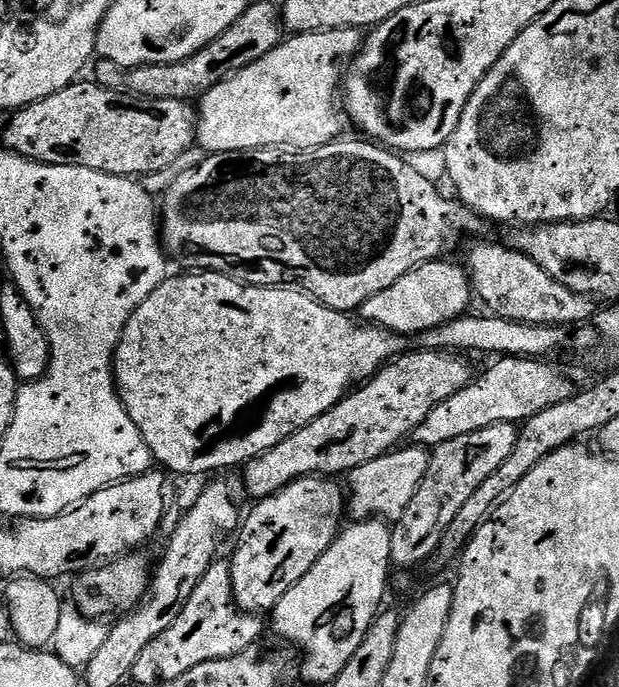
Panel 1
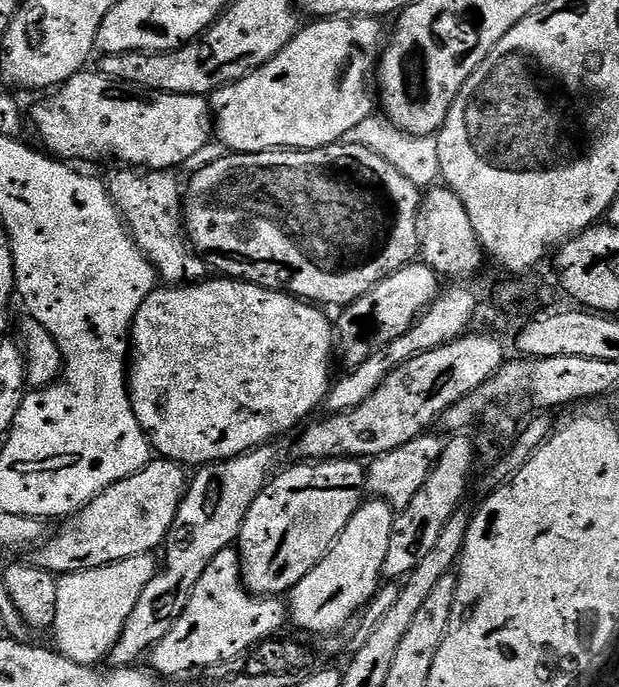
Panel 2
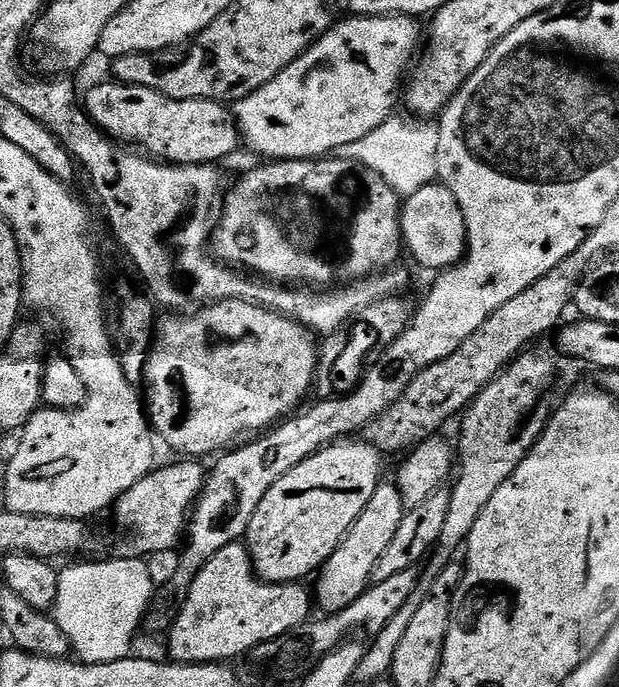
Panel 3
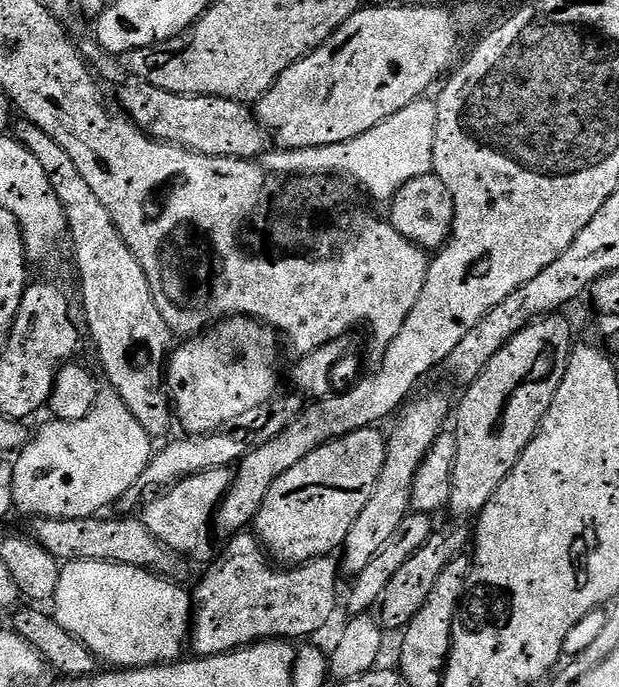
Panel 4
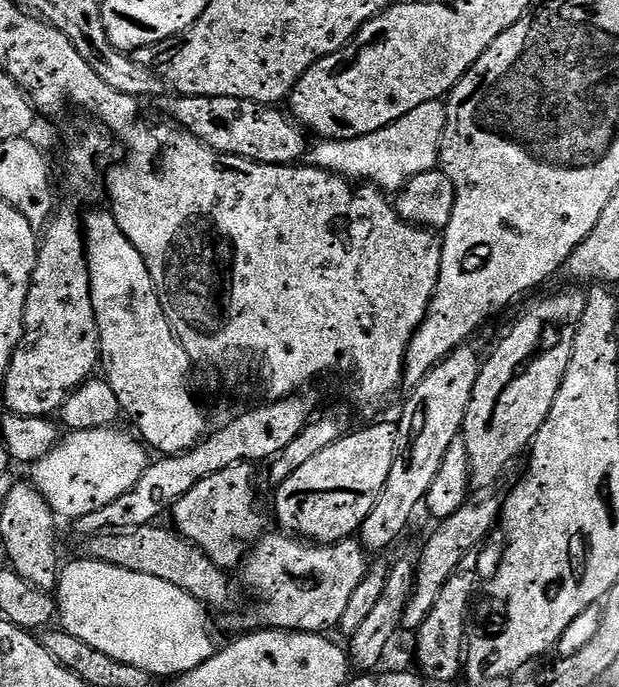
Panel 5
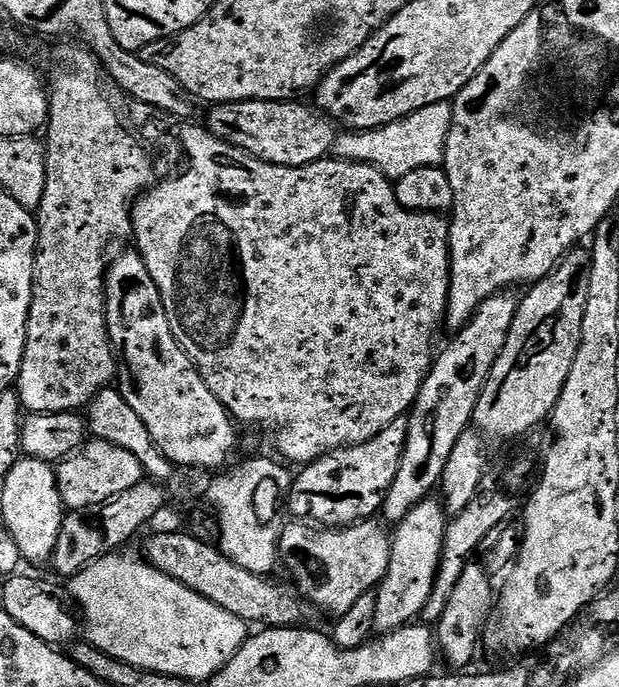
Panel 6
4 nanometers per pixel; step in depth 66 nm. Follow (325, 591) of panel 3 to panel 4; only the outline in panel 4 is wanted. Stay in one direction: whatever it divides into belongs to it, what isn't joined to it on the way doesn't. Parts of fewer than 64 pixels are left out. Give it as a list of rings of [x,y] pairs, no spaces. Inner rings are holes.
[[[432,392],[429,396],[422,397],[421,400],[415,400],[413,399],[403,409],[396,429],[393,430],[392,436],[390,432],[387,437],[388,453],[382,474],[378,478],[378,486],[374,494],[370,494],[370,502],[366,502],[366,510],[358,514],[358,522],[354,522],[346,541],[348,557],[342,560],[345,573],[355,574],[366,570],[372,557],[378,554],[378,550],[382,550],[382,546],[386,546],[386,542],[390,542],[390,538],[394,538],[394,530],[398,530],[398,526],[402,526],[404,519],[410,515],[412,491],[418,470],[426,454],[434,446],[434,442],[440,437],[440,433],[445,431],[447,424],[444,423],[447,420],[449,423],[454,404],[453,401],[448,401],[442,393]]]

